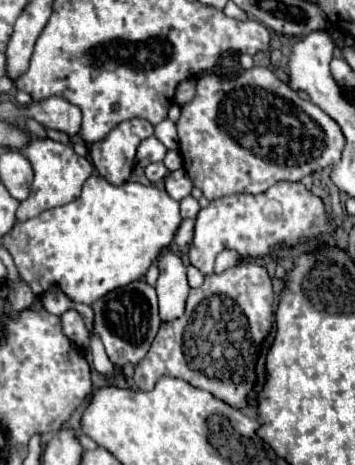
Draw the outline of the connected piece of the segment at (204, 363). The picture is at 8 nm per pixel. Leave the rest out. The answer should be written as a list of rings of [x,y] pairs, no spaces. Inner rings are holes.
[[[243,259],[235,267],[229,267],[223,273],[211,273],[205,277],[205,283],[197,289],[189,291],[187,307],[183,317],[165,321],[159,327],[155,341],[151,343],[149,353],[137,363],[135,367],[135,385],[139,389],[151,389],[161,375],[179,377],[191,383],[197,389],[209,391],[217,399],[225,401],[231,407],[245,407],[247,393],[253,389],[255,383],[255,363],[259,355],[261,341],[271,331],[273,323],[273,287],[271,277],[263,265],[255,259]]]

